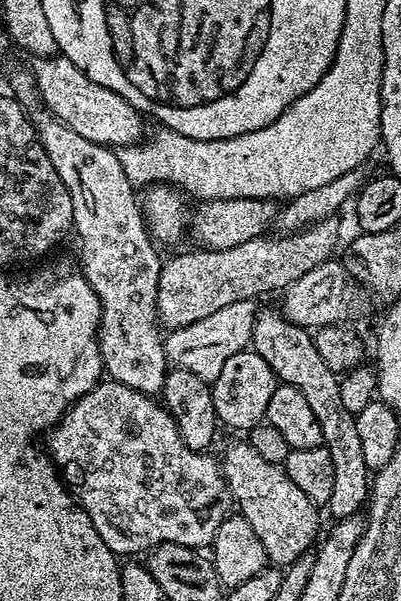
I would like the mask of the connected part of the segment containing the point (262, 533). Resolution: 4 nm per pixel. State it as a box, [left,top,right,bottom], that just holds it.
[222,441,321,569]

